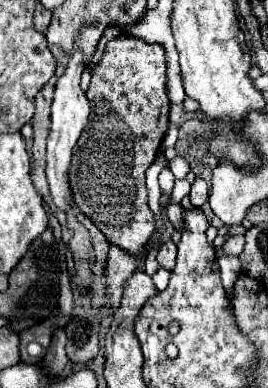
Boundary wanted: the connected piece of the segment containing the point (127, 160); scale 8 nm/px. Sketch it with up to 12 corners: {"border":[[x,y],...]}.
{"border":[[112,39],[70,167],[128,253],[156,231],[144,173],[169,124],[166,51]]}

